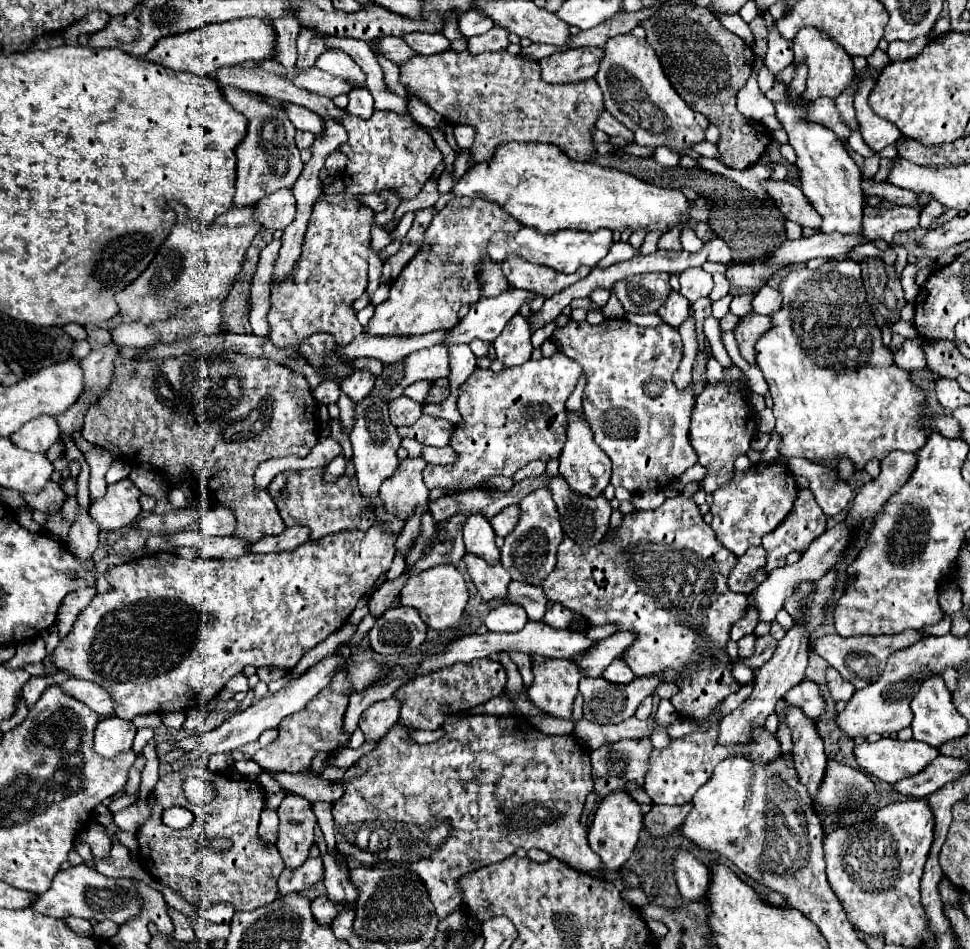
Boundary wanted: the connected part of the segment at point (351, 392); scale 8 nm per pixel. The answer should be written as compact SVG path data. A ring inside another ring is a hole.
M356 370L350 378L340 382L340 390L352 402L362 402L366 394L374 388L374 384L376 384L376 378L368 370Z

